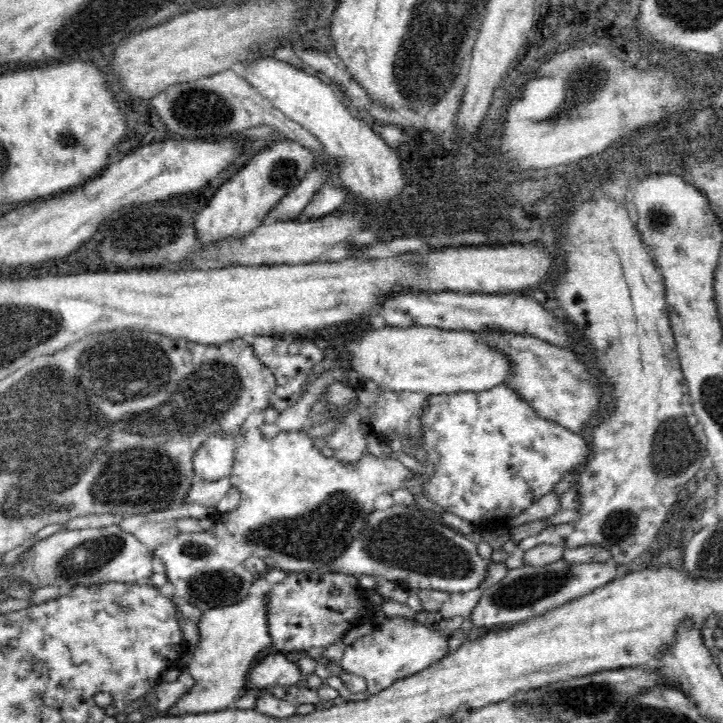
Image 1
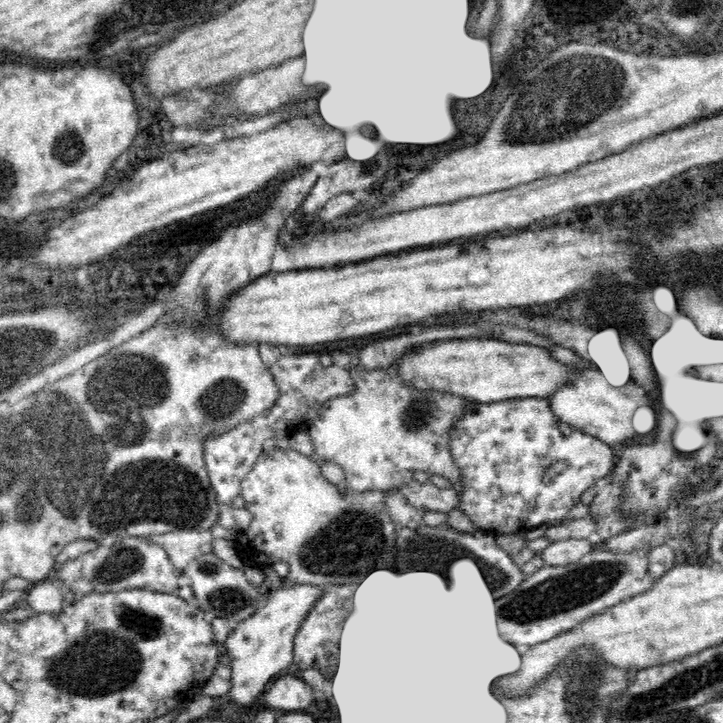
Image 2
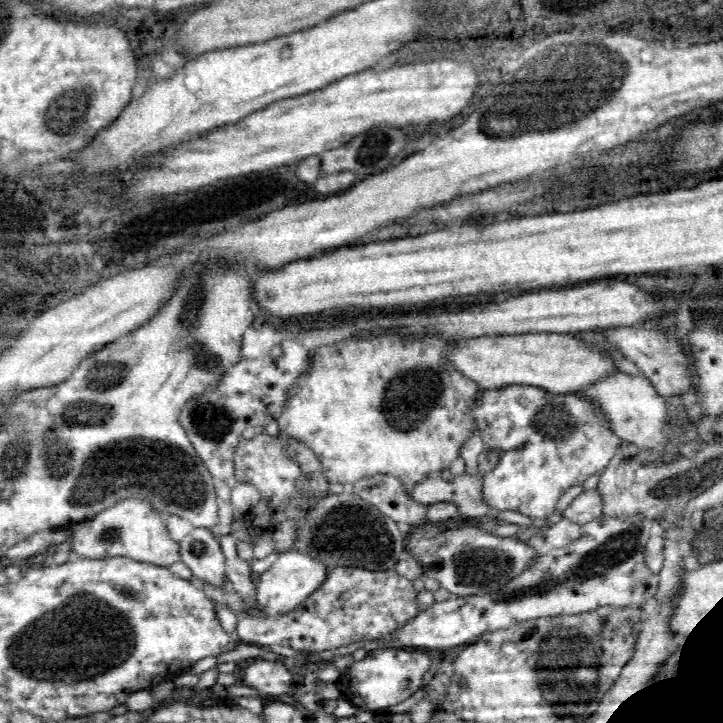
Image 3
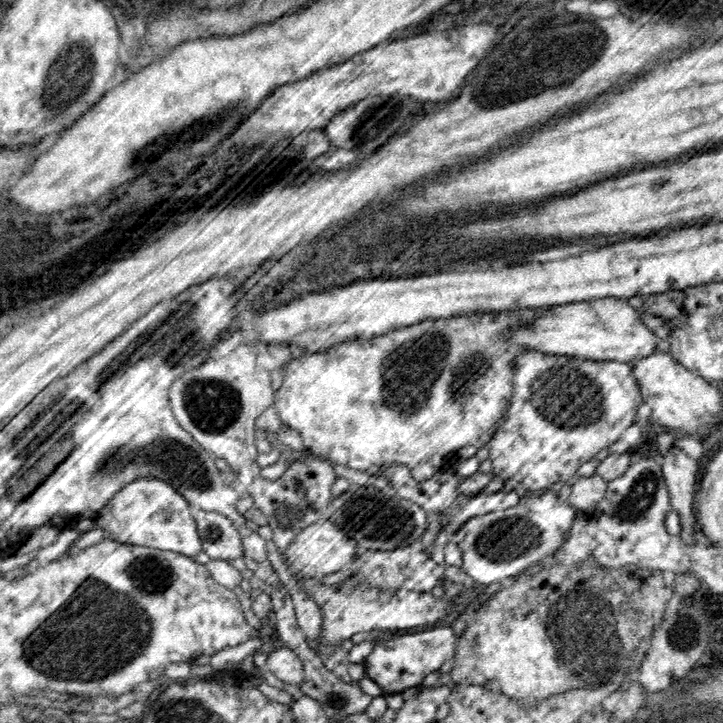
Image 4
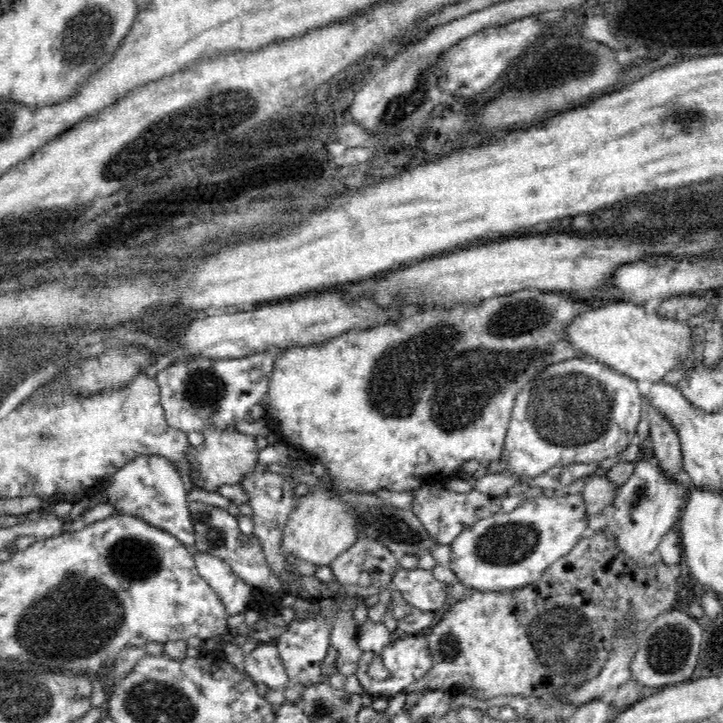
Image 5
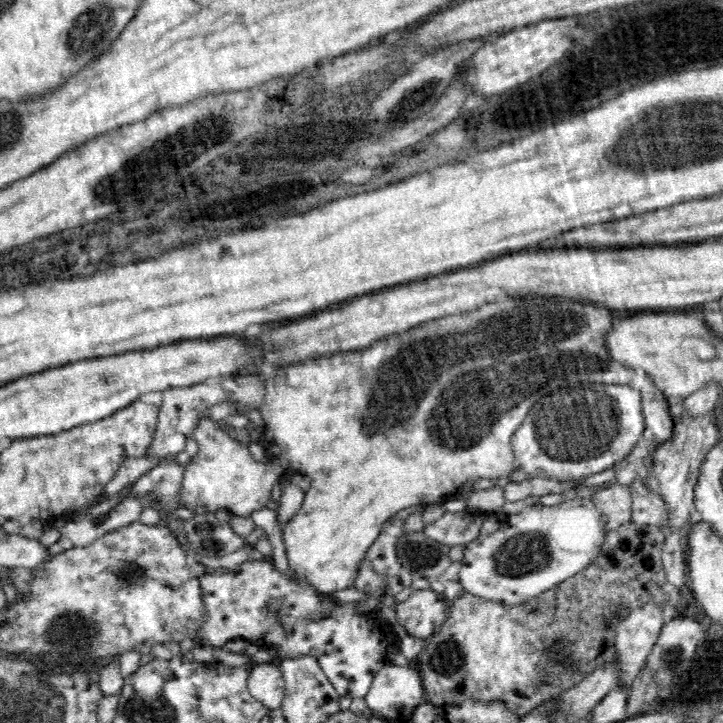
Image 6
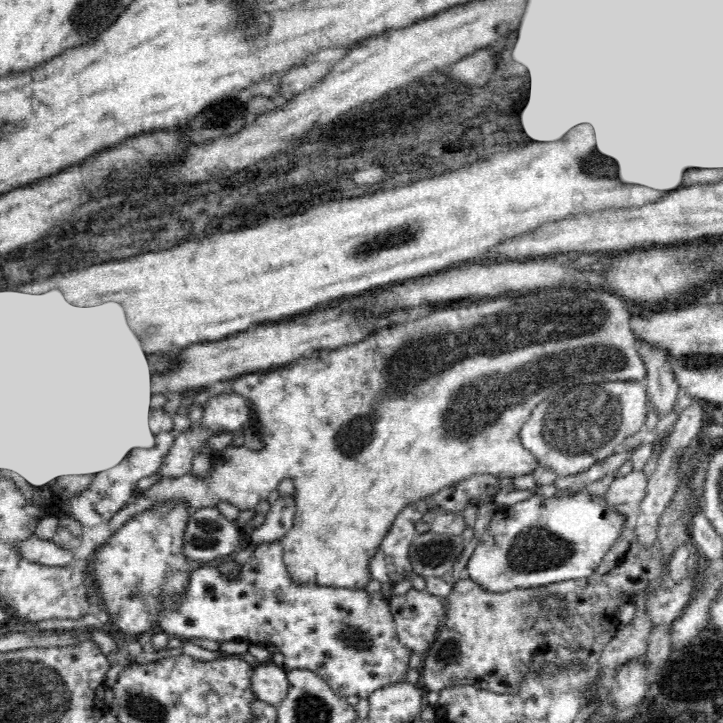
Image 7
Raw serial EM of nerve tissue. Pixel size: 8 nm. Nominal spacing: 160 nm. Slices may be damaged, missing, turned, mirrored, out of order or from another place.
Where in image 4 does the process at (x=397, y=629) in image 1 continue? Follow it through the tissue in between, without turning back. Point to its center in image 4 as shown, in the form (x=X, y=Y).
(x=399, y=665)

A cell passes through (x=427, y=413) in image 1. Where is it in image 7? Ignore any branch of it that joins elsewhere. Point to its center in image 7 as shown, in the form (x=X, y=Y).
(x=571, y=431)

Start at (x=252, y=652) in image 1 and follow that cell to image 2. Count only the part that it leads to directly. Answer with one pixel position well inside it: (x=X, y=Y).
(x=261, y=647)

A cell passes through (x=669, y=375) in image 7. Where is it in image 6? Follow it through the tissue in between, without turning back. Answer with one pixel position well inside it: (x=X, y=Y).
(x=656, y=408)

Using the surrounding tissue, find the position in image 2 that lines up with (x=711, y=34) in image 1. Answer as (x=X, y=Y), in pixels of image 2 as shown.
(x=711, y=39)

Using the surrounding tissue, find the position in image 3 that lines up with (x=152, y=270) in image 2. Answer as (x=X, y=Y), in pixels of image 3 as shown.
(x=146, y=250)

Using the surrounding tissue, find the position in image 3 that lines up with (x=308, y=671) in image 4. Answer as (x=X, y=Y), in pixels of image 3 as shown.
(x=289, y=686)

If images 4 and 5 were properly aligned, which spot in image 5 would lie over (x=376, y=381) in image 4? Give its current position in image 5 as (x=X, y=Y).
(x=372, y=383)

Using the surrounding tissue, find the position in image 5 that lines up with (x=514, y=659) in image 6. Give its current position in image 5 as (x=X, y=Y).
(x=514, y=642)

